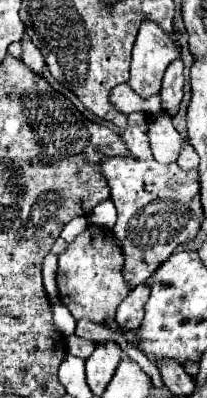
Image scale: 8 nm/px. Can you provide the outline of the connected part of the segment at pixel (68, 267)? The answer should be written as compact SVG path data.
M89 226L83 234L79 234L59 256L57 270L57 286L59 298L75 316L75 320L91 318L93 322L103 322L107 316L115 316L117 306L129 294L129 286L121 274L123 268L123 252L119 246L111 242L105 230L97 226Z

